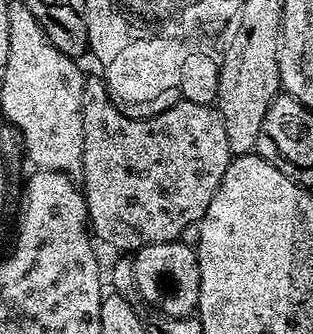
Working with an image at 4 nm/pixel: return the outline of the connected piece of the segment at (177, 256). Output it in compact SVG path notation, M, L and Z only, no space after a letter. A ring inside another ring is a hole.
M179 240L151 244L136 249L131 257L132 277L139 299L144 299L159 315L192 316L200 307L200 267L196 249Z

